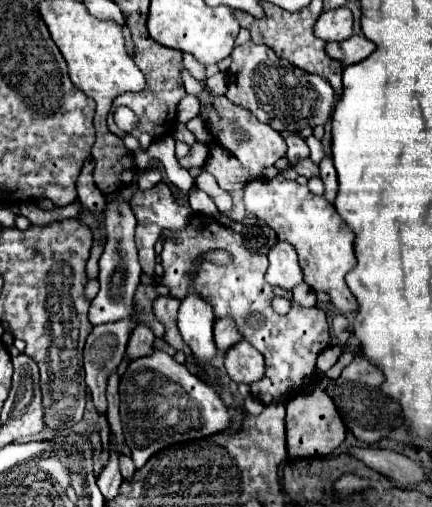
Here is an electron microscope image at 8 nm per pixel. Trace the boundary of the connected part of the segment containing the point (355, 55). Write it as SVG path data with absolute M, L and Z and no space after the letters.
M352 36L346 42L328 42L326 54L342 62L342 66L350 66L350 64L358 64L364 58L368 58L374 52L374 48L376 46L364 36Z

